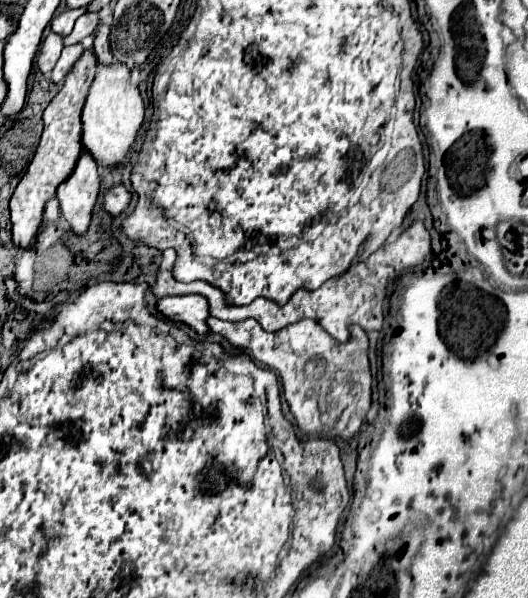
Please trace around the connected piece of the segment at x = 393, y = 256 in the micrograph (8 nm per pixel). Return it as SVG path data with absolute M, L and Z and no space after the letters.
M414 221L404 233L398 235L396 241L392 243L384 243L378 251L374 251L368 259L362 261L354 261L352 267L346 271L346 275L338 275L334 279L328 279L326 283L322 283L322 287L314 289L314 291L306 291L306 289L298 289L288 303L278 305L270 299L254 299L250 305L230 305L226 301L226 293L220 291L220 287L212 287L206 281L192 281L192 283L182 283L176 281L172 275L174 263L176 263L176 249L166 249L164 251L164 259L160 263L160 271L158 271L158 281L154 283L152 291L156 293L156 297L172 297L172 295L186 295L186 293L200 293L208 299L210 303L210 311L214 317L222 319L222 321L242 321L242 319L256 319L264 331L278 331L294 321L306 319L306 315L314 315L314 321L322 327L322 323L326 323L326 327L322 327L326 333L330 333L334 339L338 341L350 341L350 325L362 325L366 331L382 331L384 325L384 299L386 293L390 289L390 285L404 275L408 269L422 265L426 261L426 257L432 253L432 245L430 245L430 233L424 227L422 221Z

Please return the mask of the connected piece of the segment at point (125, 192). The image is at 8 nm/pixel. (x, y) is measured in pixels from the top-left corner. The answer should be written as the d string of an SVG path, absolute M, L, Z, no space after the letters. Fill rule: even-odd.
M116 185L112 187L106 197L104 197L104 209L110 213L110 215L120 215L122 211L126 211L126 207L130 205L132 201L132 193L130 189L126 189L124 185Z

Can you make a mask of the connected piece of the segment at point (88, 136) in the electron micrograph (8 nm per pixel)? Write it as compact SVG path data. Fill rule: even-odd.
M122 63L110 67L98 65L94 83L82 109L82 145L100 163L102 169L116 169L130 153L144 123L144 101L138 87L130 81L130 69Z

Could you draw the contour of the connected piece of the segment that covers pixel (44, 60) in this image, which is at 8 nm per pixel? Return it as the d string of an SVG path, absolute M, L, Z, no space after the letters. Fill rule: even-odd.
M50 33L50 35L42 41L42 47L40 47L40 51L38 51L36 65L38 65L38 69L40 69L46 77L50 75L50 71L52 71L54 65L58 63L62 49L64 49L64 37L62 37L62 35Z

